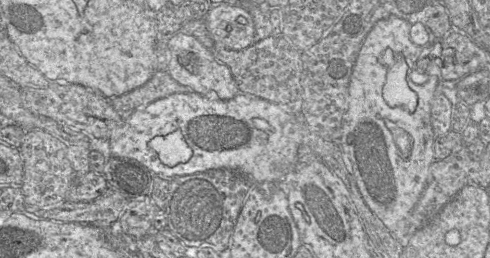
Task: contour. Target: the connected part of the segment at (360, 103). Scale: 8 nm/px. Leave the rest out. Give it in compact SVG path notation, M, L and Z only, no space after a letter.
M388 17L378 21L366 36L350 77L348 110L344 117L342 136L339 140L347 169L353 174L366 205L399 241L407 241L413 235L410 234L410 216L428 184L430 167L436 161L434 157L436 137L431 122L431 109L437 86L442 80L441 76L433 74L429 76L427 83L418 85L408 78L410 88L418 96L418 105L414 112L409 112L402 107L391 107L384 100L383 87L389 68L383 64L383 55L387 49L402 56L410 71L414 70L416 64L423 58L430 58L433 61L441 56L439 43L418 45L413 41L412 26L413 24L405 19Z

